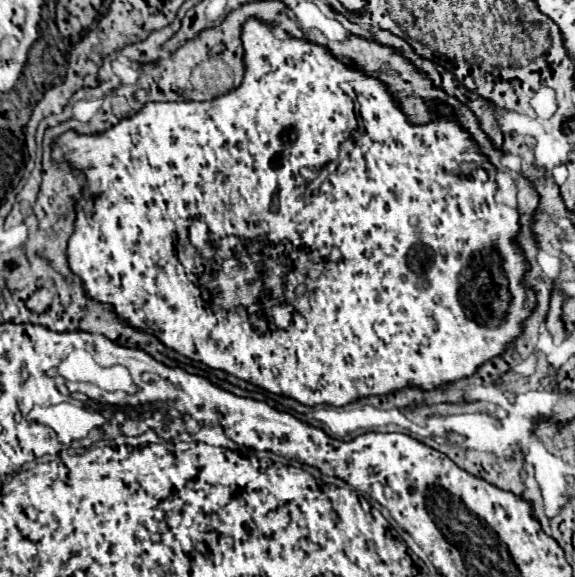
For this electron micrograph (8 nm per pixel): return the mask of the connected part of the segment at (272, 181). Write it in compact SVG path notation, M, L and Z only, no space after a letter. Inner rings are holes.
M250 18L242 28L242 42L244 42L246 72L244 72L244 82L240 88L234 88L232 92L212 102L152 102L152 104L146 104L132 118L120 120L118 126L112 126L110 130L102 134L78 136L76 132L70 130L62 134L58 142L54 144L54 152L52 152L54 160L60 160L60 162L66 160L74 168L84 170L88 184L96 186L96 196L82 194L82 200L78 204L76 230L68 240L68 262L70 262L72 272L82 280L86 294L98 302L112 304L120 318L128 320L134 328L144 328L148 333L154 334L162 344L184 354L186 358L204 362L210 368L224 370L268 392L294 398L304 406L316 406L316 404L346 406L348 402L356 398L390 394L390 392L396 392L408 386L432 390L446 382L472 376L478 370L478 366L482 366L486 360L500 356L512 344L512 340L520 336L522 332L520 326L536 304L536 293L534 290L521 286L522 276L526 274L528 264L522 252L518 250L518 246L514 244L514 238L518 232L518 210L494 202L496 168L478 152L478 146L470 138L470 134L464 132L454 120L450 120L450 108L440 106L438 108L440 120L436 122L430 122L426 126L412 126L406 120L406 116L400 112L398 104L394 102L394 98L390 96L390 92L380 80L370 78L364 72L358 72L354 68L348 68L344 62L334 58L324 46L316 46L306 40L292 38L292 36L274 36L270 24L258 22L254 18ZM340 82L350 84L356 96L362 96L364 132L358 132L358 120L354 114L352 98L340 88ZM242 243L245 249L250 244L248 246L250 252L246 249L243 255L244 266L239 270L236 266L237 259L233 257L233 250ZM263 248L264 254L270 254L261 256L262 260L265 260L262 264L269 268L265 288L269 288L270 294L267 294L267 290L263 287L258 288L258 284L250 285L250 280L256 279L256 269L260 265L260 252ZM484 248L496 248L496 252L500 252L500 258L490 256L490 252L484 252ZM500 260L504 260L504 272L508 272L508 280L506 276L502 276L504 272L500 270ZM237 302L246 308L240 306L236 310L229 310L229 305Z

